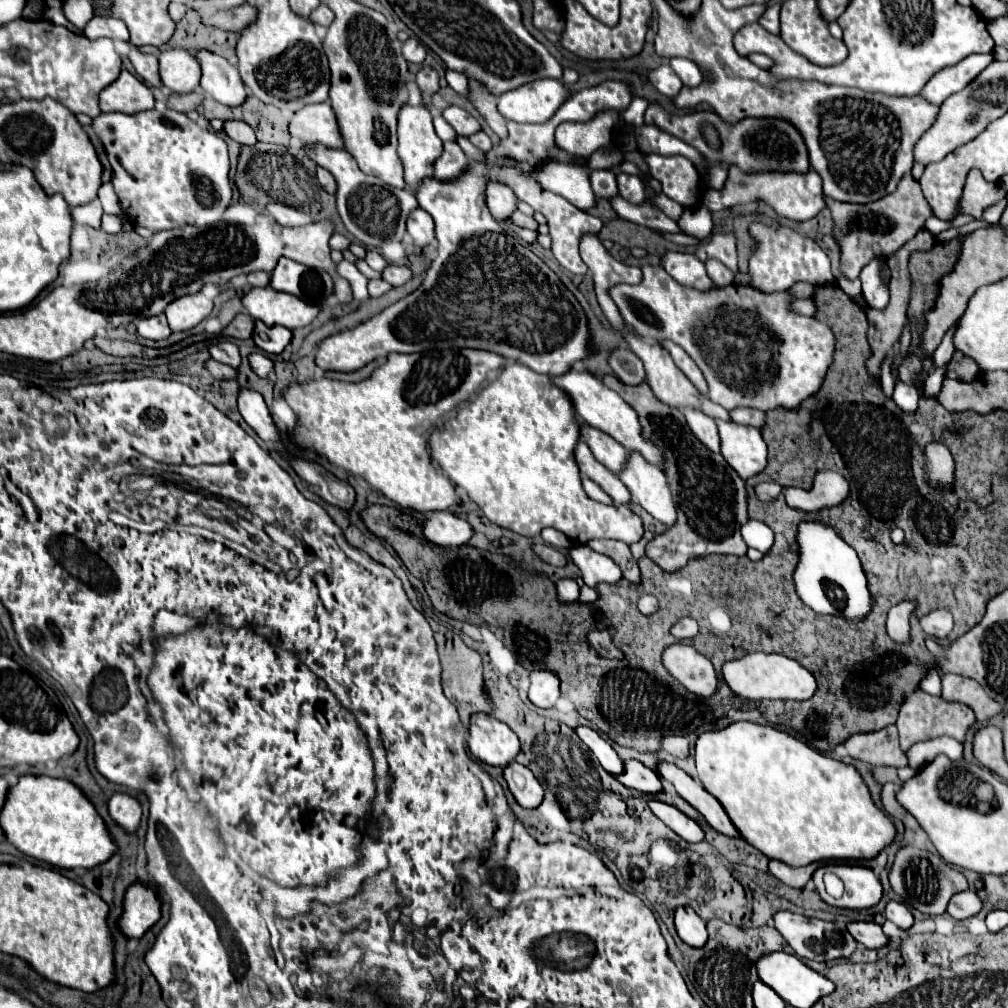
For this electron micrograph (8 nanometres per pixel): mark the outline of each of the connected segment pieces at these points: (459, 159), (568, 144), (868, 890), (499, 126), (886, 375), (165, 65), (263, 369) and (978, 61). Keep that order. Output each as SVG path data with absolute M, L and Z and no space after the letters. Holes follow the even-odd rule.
M444 143L442 155L434 161L434 175L442 181L450 181L452 177L458 177L468 165L468 157L460 149L458 143Z
M598 113L588 123L562 123L556 129L556 143L560 149L579 157L590 157L596 149L608 145L614 137L614 127L618 127L618 115L616 113Z
M824 865L824 867L814 871L812 879L816 883L816 891L820 893L822 901L826 901L828 905L840 907L840 909L874 907L882 897L882 885L880 885L876 873L868 867L860 867L860 865ZM824 873L834 873L842 879L844 895L840 899L834 899L824 891L824 883L822 883Z
M468 79L468 101L474 105L474 109L484 117L484 121L490 125L490 129L498 135L498 137L506 137L508 129L506 129L506 119L502 117L502 113L498 111L496 105L496 97L486 89L484 83L480 83L478 79Z
M886 357L884 365L882 365L882 377L880 377L880 387L888 398L892 397L892 389L894 389L894 379L890 375L890 363L892 363L892 357Z
M186 49L160 53L160 79L172 93L190 93L200 81L200 67Z
M250 353L248 361L250 361L252 371L254 371L258 377L266 377L266 375L272 371L272 361L270 361L268 357L264 357L262 353Z
M990 53L988 55L970 55L970 57L966 57L964 61L952 65L952 67L940 69L924 85L924 89L920 91L920 97L924 97L932 105L942 105L942 101L946 97L964 89L992 61L994 61L994 57Z

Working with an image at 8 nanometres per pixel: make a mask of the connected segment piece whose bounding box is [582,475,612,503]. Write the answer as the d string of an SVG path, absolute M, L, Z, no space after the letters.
M582 475L582 485L584 485L584 491L588 493L590 499L596 499L600 503L612 503L612 497L608 493L604 493L594 481L590 481L586 475Z

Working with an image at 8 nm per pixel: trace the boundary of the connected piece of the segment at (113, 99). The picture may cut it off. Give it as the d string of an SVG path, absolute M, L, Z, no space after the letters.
M126 69L118 75L118 79L100 91L100 111L124 111L138 113L154 107L154 97L150 89L130 75Z

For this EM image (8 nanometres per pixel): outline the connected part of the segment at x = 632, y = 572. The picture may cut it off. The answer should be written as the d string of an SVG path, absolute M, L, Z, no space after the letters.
M592 539L592 541L588 541L586 543L592 551L598 551L598 553L602 553L602 555L606 555L606 557L610 557L620 569L622 569L622 575L628 579L628 581L632 581L632 583L638 583L638 563L636 563L636 559L632 557L632 553L630 553L630 549L628 549L628 545L626 543L622 543L622 541L604 541L604 539Z

